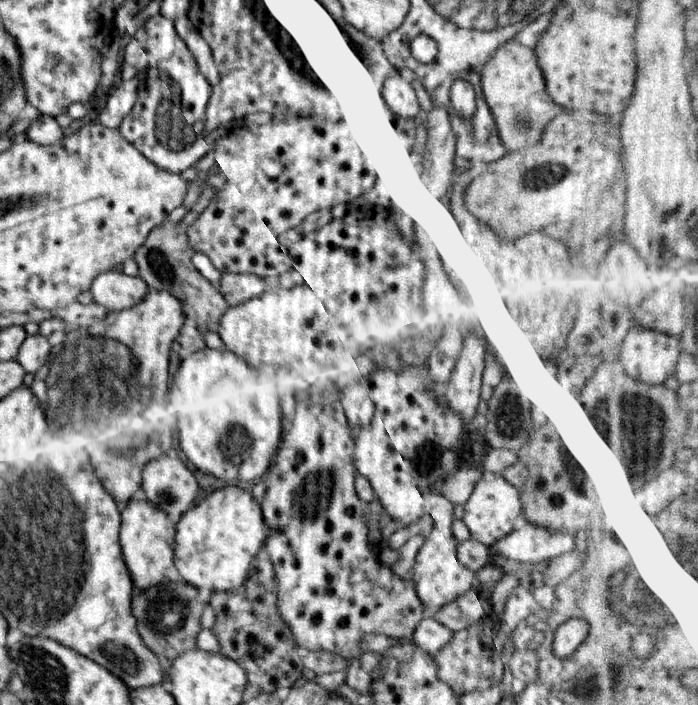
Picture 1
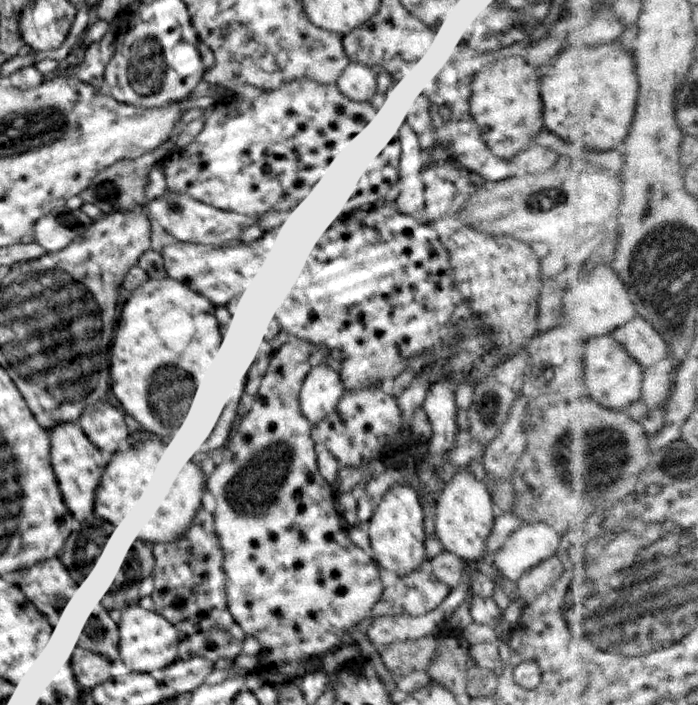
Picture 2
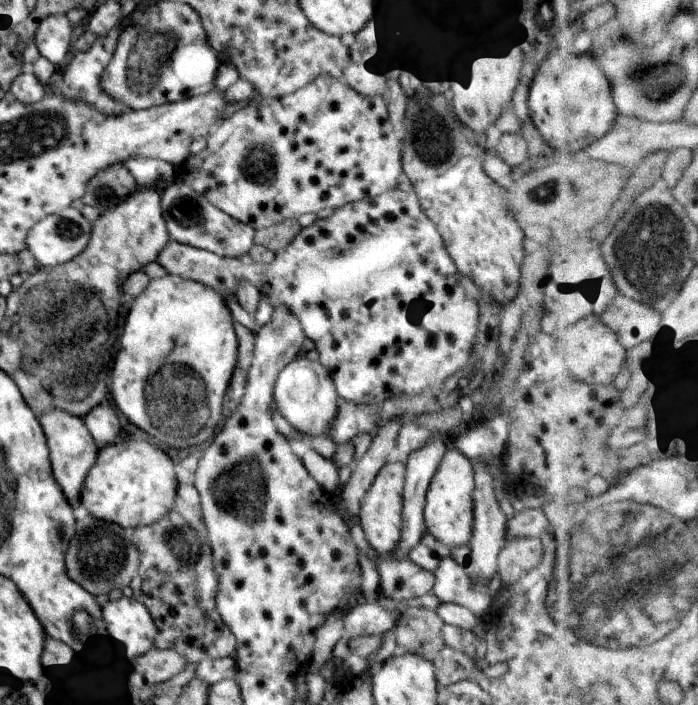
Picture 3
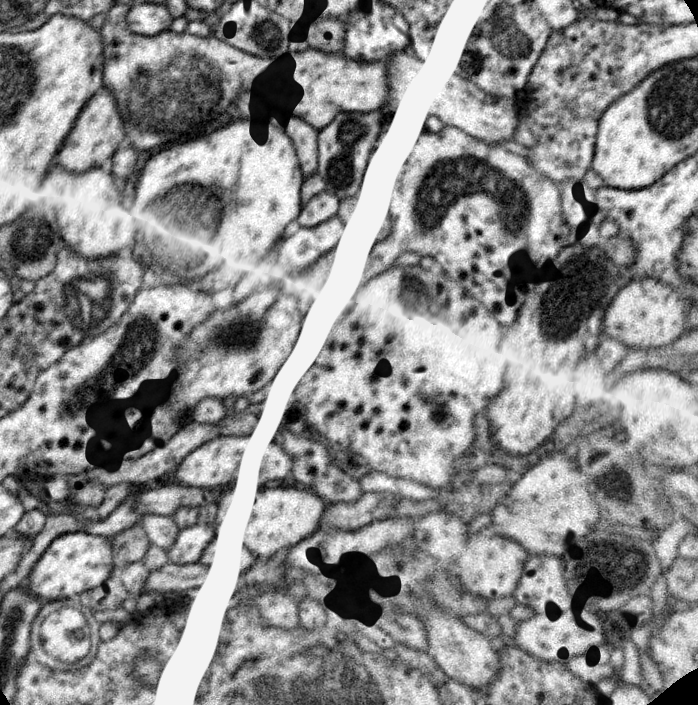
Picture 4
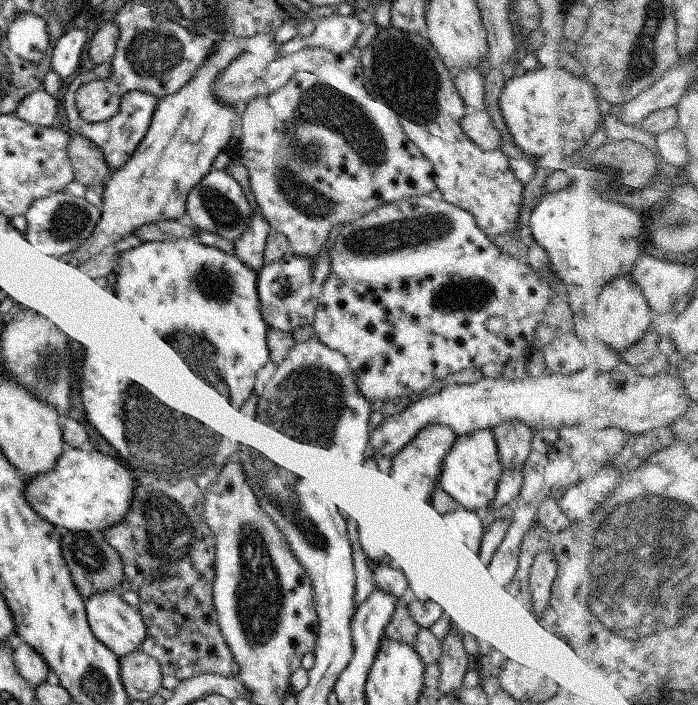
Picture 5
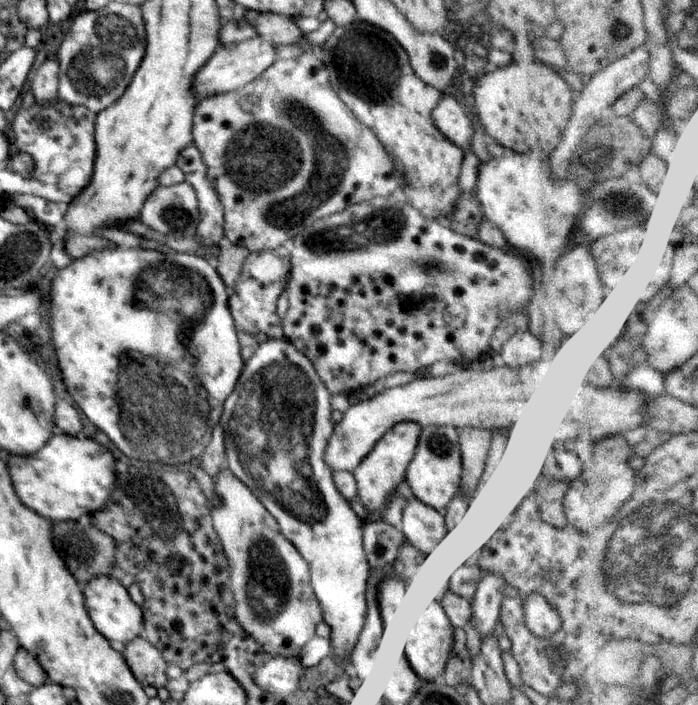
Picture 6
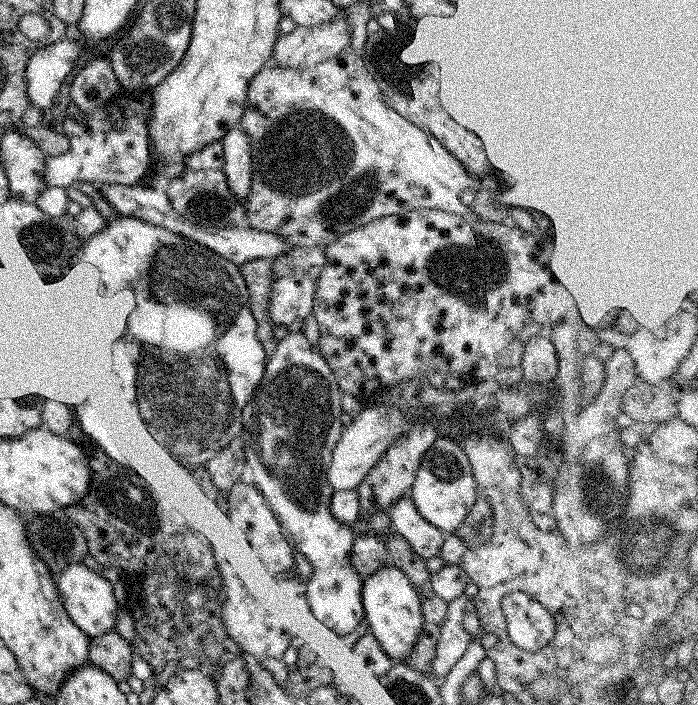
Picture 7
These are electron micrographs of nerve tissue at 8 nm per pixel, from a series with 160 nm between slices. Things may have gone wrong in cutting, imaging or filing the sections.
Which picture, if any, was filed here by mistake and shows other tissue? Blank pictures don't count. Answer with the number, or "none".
none

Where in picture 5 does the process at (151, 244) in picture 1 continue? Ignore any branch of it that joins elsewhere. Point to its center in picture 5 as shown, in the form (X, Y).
(91, 169)

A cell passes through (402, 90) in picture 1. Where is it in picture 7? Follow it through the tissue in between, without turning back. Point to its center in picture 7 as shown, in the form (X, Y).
(310, 11)

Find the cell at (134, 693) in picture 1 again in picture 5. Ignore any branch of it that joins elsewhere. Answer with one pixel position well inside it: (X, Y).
(31, 666)

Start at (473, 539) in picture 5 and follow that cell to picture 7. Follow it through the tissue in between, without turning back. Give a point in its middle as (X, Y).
(427, 540)

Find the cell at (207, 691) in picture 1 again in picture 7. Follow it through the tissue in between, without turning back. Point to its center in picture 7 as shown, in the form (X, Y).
(88, 597)

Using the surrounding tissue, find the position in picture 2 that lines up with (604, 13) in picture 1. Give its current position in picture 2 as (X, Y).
(608, 49)

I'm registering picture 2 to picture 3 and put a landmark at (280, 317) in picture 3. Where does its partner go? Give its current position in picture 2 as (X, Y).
(293, 326)

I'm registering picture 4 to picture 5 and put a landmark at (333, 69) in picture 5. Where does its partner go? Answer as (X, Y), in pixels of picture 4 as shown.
(550, 205)

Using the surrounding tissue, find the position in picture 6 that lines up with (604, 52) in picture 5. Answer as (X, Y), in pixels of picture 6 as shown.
(574, 31)

